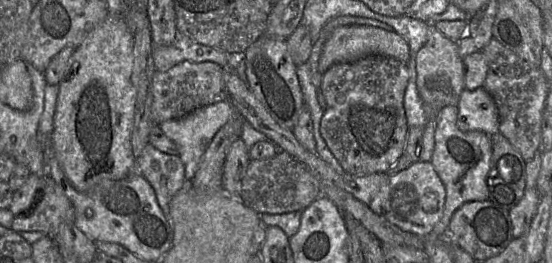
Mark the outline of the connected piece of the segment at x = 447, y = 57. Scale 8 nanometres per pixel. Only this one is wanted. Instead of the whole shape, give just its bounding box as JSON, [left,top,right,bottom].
[416,24,464,162]

